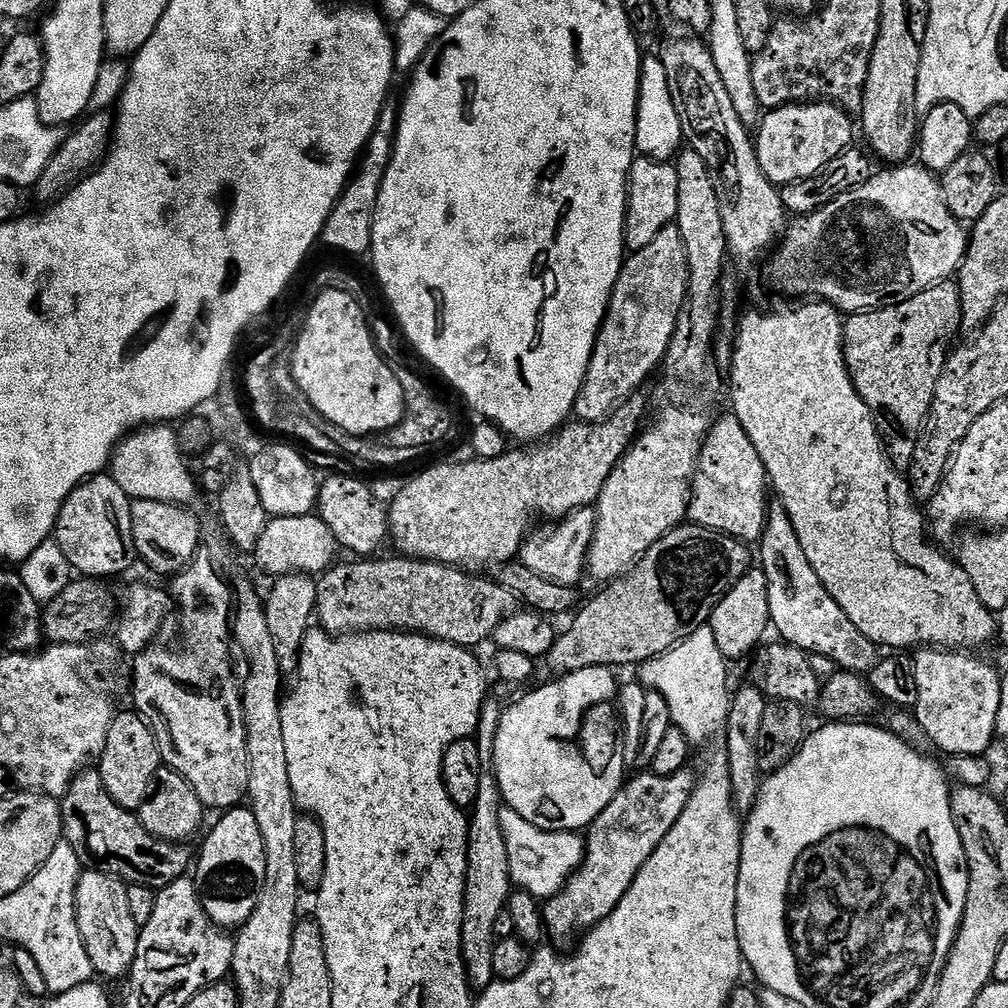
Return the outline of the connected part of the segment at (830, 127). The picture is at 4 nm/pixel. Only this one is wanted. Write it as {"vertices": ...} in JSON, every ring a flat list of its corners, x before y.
{"vertices":[[809,102,787,104,763,113,754,132,754,143,758,154,758,166,771,184,783,186,796,184,799,180,811,180,838,154,853,147,853,117,838,104]]}

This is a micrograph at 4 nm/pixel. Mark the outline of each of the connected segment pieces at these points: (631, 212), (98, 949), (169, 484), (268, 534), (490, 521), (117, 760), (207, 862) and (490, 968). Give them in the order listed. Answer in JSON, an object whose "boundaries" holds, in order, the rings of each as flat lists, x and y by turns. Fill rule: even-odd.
{"boundaries":[[[637,155,628,175,628,213,624,227,624,247,629,253,650,246,662,230,673,227,678,214,678,174,675,163,667,160,651,160]],[[91,870,81,871,76,882,76,921,86,946,86,954,90,954,92,971,97,977,124,978,131,973,138,950,140,929,136,927,126,903,127,889,128,885,124,881,108,876,105,872]],[[145,426,116,445,110,461,110,475,132,500,153,500,181,506,192,506,198,493,198,480,187,468,186,457,178,446,176,428]],[[319,515,274,516,269,519,266,530,262,530,262,538,258,538,254,559,268,578,288,576,291,572,323,574,337,559,336,552,338,545,334,534,330,534,326,522,322,522]],[[637,394,630,400,624,401,611,416,607,416,605,420,601,420,599,424,585,424,583,422,569,422,564,425,560,431,549,436,543,442,533,443,531,446,524,446,521,452,512,452,512,450,504,451,498,458,490,458,489,460,477,460,468,458,465,464,440,464,437,468,428,468,421,476,416,476,396,497,393,498,392,504,388,508,388,526,390,529,390,540,394,545,397,544,401,548,403,555,408,558,418,560,435,560,437,564,451,564,461,570,488,570,493,566,499,566,505,562,511,561,513,558,519,557,521,548,526,543,526,537,529,535,530,529,533,527,532,519,536,515,549,516,549,521,559,522,565,516,569,516,572,512,577,512,579,508,590,508,595,505,596,500,602,494,602,486,606,486,606,478,610,478,610,474,618,466,618,462,628,452,628,447,635,442,637,436,642,431,644,420,644,400,643,395]],[[135,710,117,711,106,734,106,744,98,757,98,771,106,794,110,794,110,798,114,798,114,802,118,802,118,806,122,806,126,811,136,812,146,798,150,778,154,778,161,766,156,739,144,717]],[[237,806,225,811,204,840,204,849,194,864,196,895,208,919,221,930,236,930,254,914,260,887,266,874,266,850,251,807]],[[485,770,482,782,478,782,478,798,470,809,468,821,468,861,466,862,466,886,464,887,464,916,458,922,460,930,460,949,464,973,468,975,473,989,483,990,496,980,494,974,494,922,498,914,506,911,508,897,514,891,510,878,510,862,506,854,506,838,500,829,500,809,502,797,496,785,496,777]]]}

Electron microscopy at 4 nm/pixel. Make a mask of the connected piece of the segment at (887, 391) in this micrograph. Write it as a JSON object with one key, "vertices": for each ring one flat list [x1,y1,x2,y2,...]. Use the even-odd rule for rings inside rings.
{"vertices":[[952,280,844,320,844,361,848,373,862,402,872,411,876,429,898,470,912,465,916,444,936,397,938,378,953,347,952,339,962,332,963,323,960,286]]}

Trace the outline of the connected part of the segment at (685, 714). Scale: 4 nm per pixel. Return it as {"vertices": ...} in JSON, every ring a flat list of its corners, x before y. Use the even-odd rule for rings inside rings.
{"vertices":[[705,626,694,630,690,638,686,638,678,646,663,652,661,656,655,656,653,660,648,660,645,664,639,665,639,683,645,689,662,694,666,698,666,706,670,706,670,718,673,725,694,746,708,744,711,740,716,740,725,735,728,727,728,706,730,703,730,688,728,692,728,668,729,661,725,660,722,650,718,650,718,642,714,642,714,630,711,626]]}

